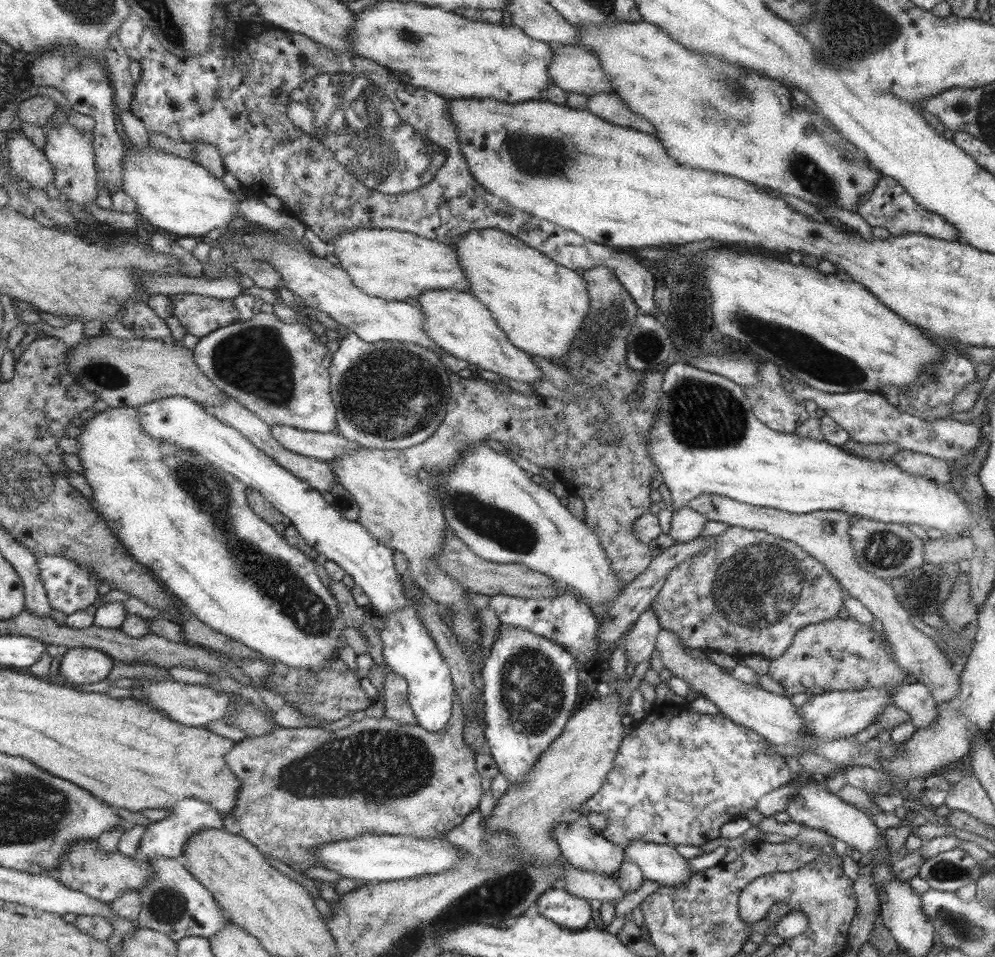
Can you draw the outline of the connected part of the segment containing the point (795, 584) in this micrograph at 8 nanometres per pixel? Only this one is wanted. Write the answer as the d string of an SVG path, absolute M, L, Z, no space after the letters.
M729 526L721 535L714 537L714 544L710 548L702 550L693 558L688 558L685 562L671 570L663 587L652 600L650 609L653 611L653 614L656 614L660 628L677 634L687 649L699 648L700 650L723 652L723 654L730 654L738 659L747 654L760 654L763 658L771 660L776 659L777 656L785 652L795 634L803 627L835 617L836 612L841 608L843 594L845 594L845 590L839 586L838 580L832 576L828 569L825 569L819 561L815 560L804 549L799 548L796 543L783 540L781 537L771 536L763 531Z

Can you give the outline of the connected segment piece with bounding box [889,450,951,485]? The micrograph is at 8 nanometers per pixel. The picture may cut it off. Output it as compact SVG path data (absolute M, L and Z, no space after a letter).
M901 450L889 459L893 460L903 472L925 476L927 480L935 480L938 484L949 485L951 482L950 462L948 461L923 453Z

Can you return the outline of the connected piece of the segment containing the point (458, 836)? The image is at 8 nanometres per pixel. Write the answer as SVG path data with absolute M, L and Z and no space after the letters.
M478 810L472 811L470 815L451 829L447 834L447 842L455 845L458 849L464 849L467 853L473 854L477 858L482 852L482 818Z

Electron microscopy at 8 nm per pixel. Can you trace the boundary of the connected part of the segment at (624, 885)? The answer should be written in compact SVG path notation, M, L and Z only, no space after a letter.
M623 856L622 863L615 874L604 876L597 875L597 872L587 872L581 868L575 868L567 862L563 863L564 878L556 880L553 889L563 889L573 896L585 900L599 900L599 902L617 902L628 892L632 893L636 888L641 887L643 880L641 869L637 864L631 863Z

